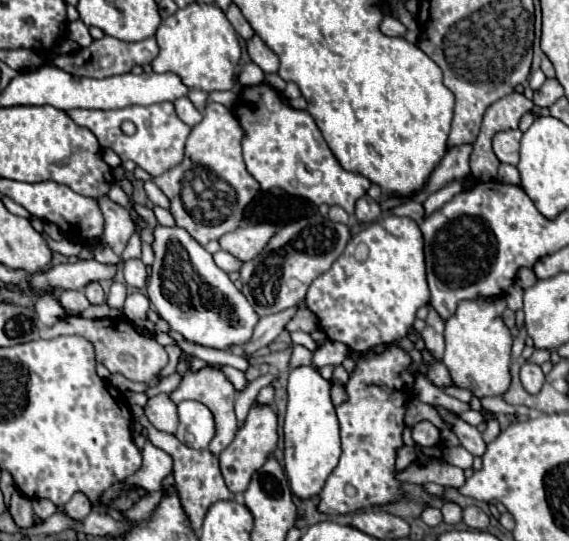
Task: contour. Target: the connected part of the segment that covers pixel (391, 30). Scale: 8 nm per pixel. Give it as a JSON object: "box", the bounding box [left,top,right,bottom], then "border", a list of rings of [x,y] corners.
{"box":[381,16,407,36],"border":[[[385,16],[385,20],[381,22],[381,30],[387,36],[405,36],[405,32],[407,32],[407,28],[393,16]]]}

